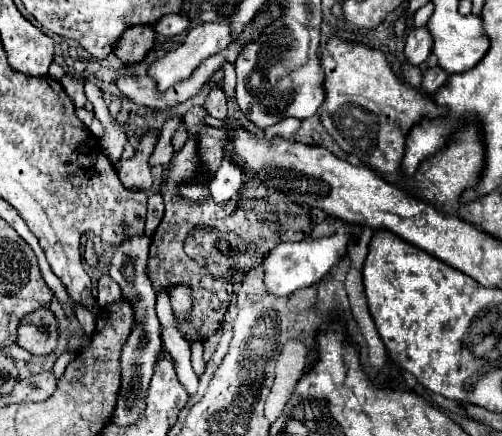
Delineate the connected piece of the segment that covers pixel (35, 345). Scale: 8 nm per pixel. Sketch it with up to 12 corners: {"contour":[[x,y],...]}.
{"contour":[[50,308],[28,314],[18,346],[34,356],[56,348],[58,322]]}

